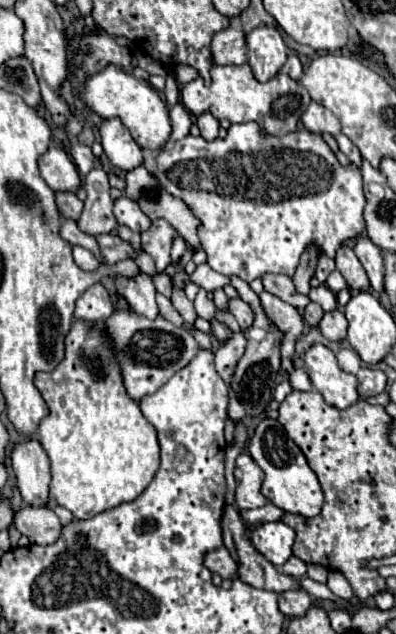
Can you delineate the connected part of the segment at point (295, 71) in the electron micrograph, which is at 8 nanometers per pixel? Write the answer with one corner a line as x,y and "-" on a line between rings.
295,53
287,57
287,61
283,65
283,71
293,79
299,79
303,75
303,65
301,65
301,61
299,61
299,57

